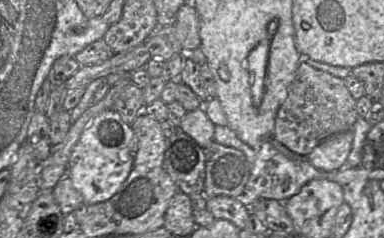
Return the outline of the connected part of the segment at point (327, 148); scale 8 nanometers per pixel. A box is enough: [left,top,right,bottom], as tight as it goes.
[306,130,353,171]

